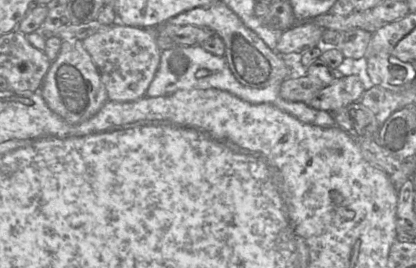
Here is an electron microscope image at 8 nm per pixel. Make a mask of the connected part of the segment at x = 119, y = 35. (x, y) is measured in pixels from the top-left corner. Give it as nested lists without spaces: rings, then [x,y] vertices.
[[[115,23],[109,29],[83,39],[85,50],[97,66],[108,99],[130,102],[143,97],[160,64],[161,50],[156,43],[156,27],[141,28]]]

